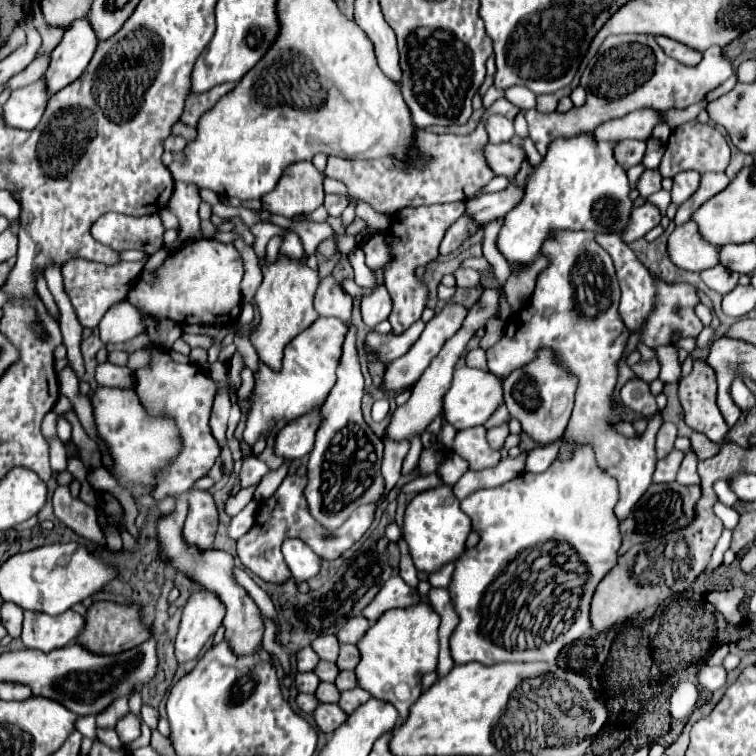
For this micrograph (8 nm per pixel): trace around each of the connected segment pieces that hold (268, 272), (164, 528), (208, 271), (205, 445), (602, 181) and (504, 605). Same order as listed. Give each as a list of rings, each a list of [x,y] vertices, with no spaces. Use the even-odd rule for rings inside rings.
[[[279,254],[279,260],[271,266],[263,266],[263,262],[259,262],[259,264],[263,270],[263,282],[255,294],[255,302],[261,312],[261,322],[249,340],[251,340],[253,348],[257,350],[259,360],[265,366],[269,366],[271,370],[279,372],[285,346],[299,332],[309,328],[317,318],[317,312],[313,308],[313,296],[315,296],[315,290],[319,284],[319,276],[309,266],[299,264],[299,260],[287,260],[281,254]]]
[[[175,502],[175,510],[169,516],[161,516],[157,520],[157,542],[159,542],[159,558],[175,568],[177,572],[185,574],[187,578],[191,578],[193,582],[199,584],[199,588],[213,592],[225,606],[225,618],[223,618],[223,626],[225,626],[225,640],[229,642],[231,650],[235,652],[235,656],[247,656],[247,654],[255,654],[259,650],[263,650],[263,632],[265,632],[265,624],[261,618],[261,610],[259,606],[253,602],[253,598],[247,594],[247,590],[243,586],[237,584],[235,576],[233,576],[233,556],[223,552],[223,550],[199,550],[197,546],[189,544],[183,538],[183,520],[187,516],[187,504],[185,502]]]
[[[198,240],[187,243],[185,248],[179,248],[177,252],[167,256],[163,266],[157,270],[155,286],[149,286],[145,282],[137,282],[135,288],[129,292],[127,300],[131,304],[135,304],[137,308],[143,308],[155,316],[167,316],[181,326],[185,322],[187,324],[209,324],[209,322],[219,320],[221,316],[235,320],[237,316],[231,312],[237,312],[239,315],[241,311],[241,290],[239,290],[241,278],[243,278],[243,262],[241,262],[241,256],[233,244],[221,244],[215,240]]]
[[[165,350],[155,352],[151,368],[143,368],[135,372],[135,384],[137,384],[135,390],[143,406],[147,408],[147,412],[153,418],[169,416],[171,420],[175,420],[179,428],[179,438],[181,438],[181,452],[173,458],[173,462],[167,464],[167,468],[163,468],[157,474],[157,490],[153,498],[161,500],[169,494],[179,496],[189,488],[193,488],[197,478],[207,476],[207,472],[211,470],[211,466],[221,454],[221,448],[213,438],[211,426],[209,426],[209,416],[211,416],[211,408],[213,408],[213,400],[217,396],[219,384],[211,380],[205,372],[201,372],[197,366],[175,364],[169,358],[169,352]]]
[[[589,134],[551,144],[543,162],[527,180],[523,202],[507,212],[497,238],[497,248],[511,266],[531,264],[541,256],[541,248],[553,232],[591,230],[619,234],[625,228],[633,202],[629,200],[625,170],[613,158],[613,146],[613,142],[595,142]]]
[[[583,446],[583,448],[577,448],[575,450],[575,458],[569,460],[569,462],[553,462],[545,472],[541,474],[521,474],[509,482],[505,482],[503,486],[497,486],[497,488],[483,488],[483,490],[475,490],[473,494],[469,494],[465,500],[461,500],[461,510],[471,518],[473,522],[473,530],[481,532],[481,540],[475,548],[467,550],[455,564],[455,572],[453,572],[453,580],[451,580],[451,600],[455,600],[455,608],[457,608],[457,614],[461,618],[459,626],[455,628],[455,634],[451,636],[451,654],[453,654],[453,660],[455,664],[467,664],[467,662],[483,662],[483,664],[497,664],[497,662],[547,662],[547,664],[555,664],[557,662],[557,656],[559,652],[575,642],[577,638],[585,636],[589,630],[591,630],[591,620],[589,620],[589,608],[591,608],[591,598],[595,594],[595,588],[597,584],[615,568],[617,564],[617,558],[619,558],[619,548],[621,548],[621,532],[619,532],[619,520],[615,516],[615,504],[619,502],[619,490],[617,490],[617,482],[615,478],[611,478],[609,474],[605,474],[603,470],[599,470],[599,466],[595,464],[595,456],[591,452],[591,448]],[[515,560],[515,570],[509,570],[509,562]],[[581,586],[583,586],[583,600],[577,598],[579,602],[579,612],[575,612],[577,608],[577,602],[575,606],[569,602],[569,596],[567,594],[575,594],[577,596],[581,594]],[[559,610],[567,612],[567,610],[573,610],[573,618],[563,618],[563,612],[559,614]]]

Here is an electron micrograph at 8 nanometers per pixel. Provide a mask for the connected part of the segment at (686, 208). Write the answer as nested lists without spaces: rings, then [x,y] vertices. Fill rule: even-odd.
[[[707,174],[701,176],[701,186],[699,190],[683,204],[677,208],[677,216],[675,216],[675,224],[685,224],[687,220],[691,220],[691,214],[697,212],[707,200],[711,200],[715,194],[719,194],[721,190],[725,190],[729,186],[729,178],[725,174]]]

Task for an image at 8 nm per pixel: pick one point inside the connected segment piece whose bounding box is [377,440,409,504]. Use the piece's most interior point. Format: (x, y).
(394, 453)

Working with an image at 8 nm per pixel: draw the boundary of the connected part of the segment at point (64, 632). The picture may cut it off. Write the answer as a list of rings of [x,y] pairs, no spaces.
[[[67,610],[59,616],[47,616],[43,612],[25,612],[21,640],[25,648],[51,652],[75,642],[85,630],[85,616]]]

